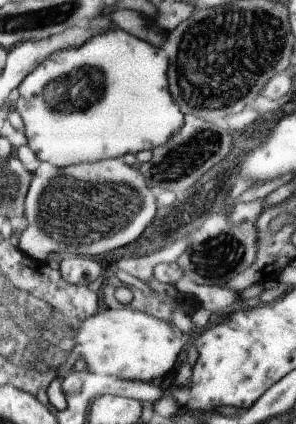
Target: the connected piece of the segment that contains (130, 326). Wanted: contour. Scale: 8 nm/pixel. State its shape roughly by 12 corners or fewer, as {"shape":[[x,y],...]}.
{"shape":[[129,308],[80,322],[86,369],[167,381],[187,337]]}

